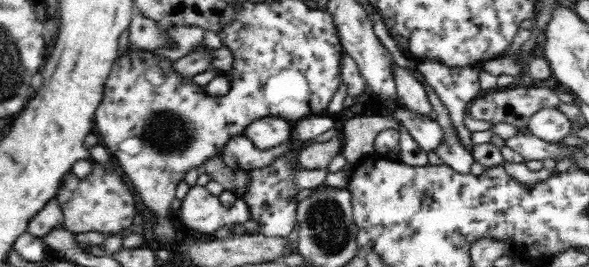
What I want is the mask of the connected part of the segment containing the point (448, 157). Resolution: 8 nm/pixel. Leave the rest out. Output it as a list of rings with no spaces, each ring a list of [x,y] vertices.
[[[409,69],[408,73],[414,80],[421,83],[421,87],[425,88],[425,94],[427,94],[427,98],[431,102],[432,112],[436,112],[435,121],[439,123],[441,130],[443,130],[441,143],[437,145],[437,149],[433,149],[433,153],[437,153],[443,159],[443,163],[446,163],[457,173],[470,173],[474,163],[473,156],[471,156],[470,150],[462,144],[460,137],[456,134],[456,127],[451,121],[447,106],[442,102],[442,99],[439,99],[434,87],[427,83],[427,80],[425,80],[419,70],[413,71],[413,69]]]

